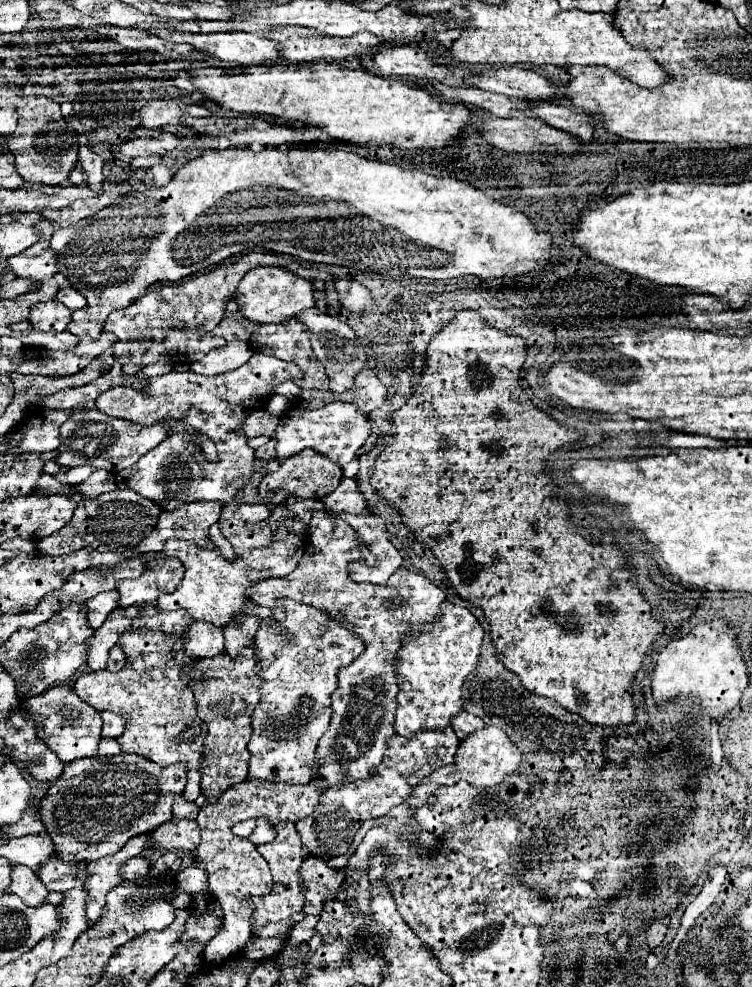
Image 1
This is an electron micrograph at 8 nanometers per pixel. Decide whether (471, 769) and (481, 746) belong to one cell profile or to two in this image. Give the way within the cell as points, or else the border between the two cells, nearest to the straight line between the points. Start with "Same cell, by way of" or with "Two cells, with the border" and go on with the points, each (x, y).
Same cell, by way of (477, 758)

